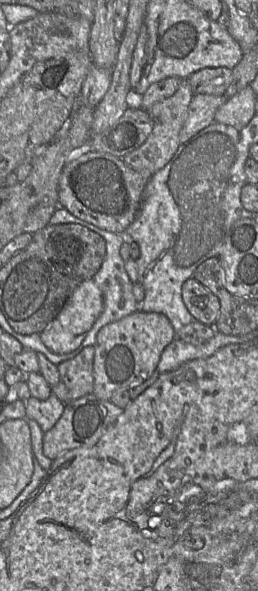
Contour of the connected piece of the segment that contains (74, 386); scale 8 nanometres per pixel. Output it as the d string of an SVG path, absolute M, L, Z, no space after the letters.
M86 346L75 357L57 365L61 381L68 389L68 402L77 400L94 389L93 363L95 347Z

